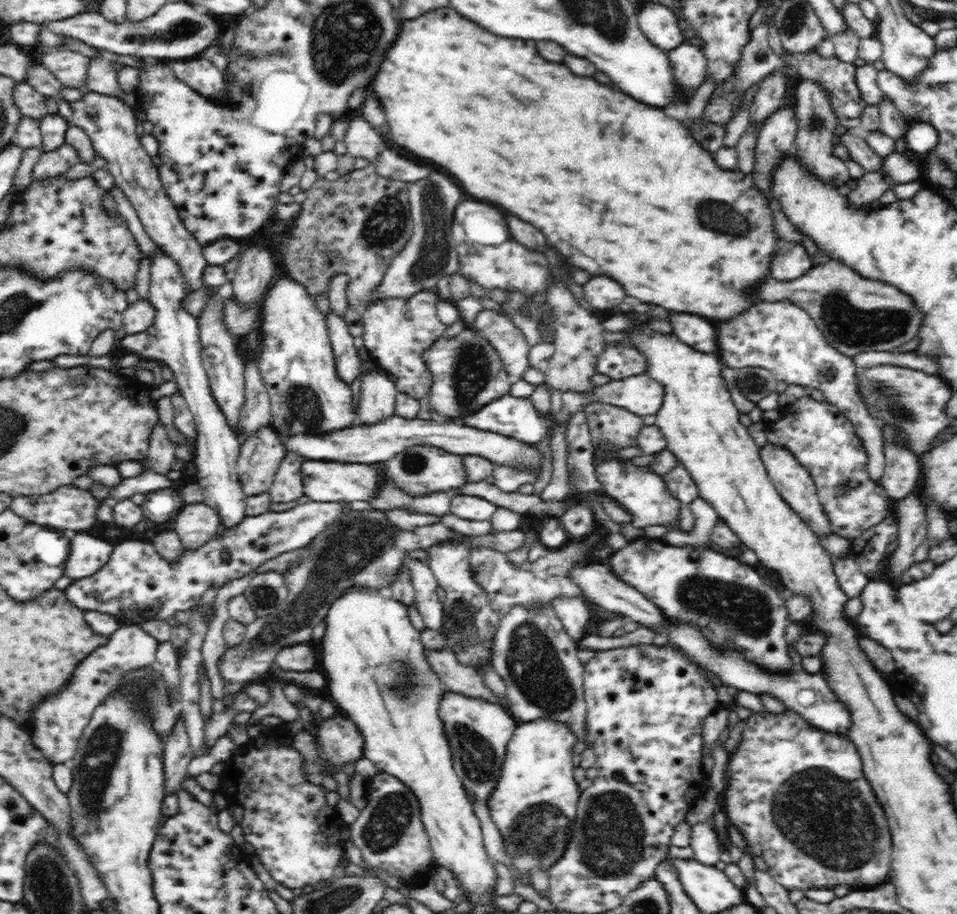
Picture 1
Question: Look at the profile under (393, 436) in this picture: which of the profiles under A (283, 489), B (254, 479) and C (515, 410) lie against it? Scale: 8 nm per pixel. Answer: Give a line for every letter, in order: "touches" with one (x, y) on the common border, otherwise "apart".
A: touches (297, 454)
B: touches (279, 437)
C: touches (487, 431)

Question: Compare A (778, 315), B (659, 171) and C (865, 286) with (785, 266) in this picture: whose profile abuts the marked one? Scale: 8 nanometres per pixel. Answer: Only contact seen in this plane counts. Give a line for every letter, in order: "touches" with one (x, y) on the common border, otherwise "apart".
A: apart
B: touches (773, 258)
C: touches (792, 279)

